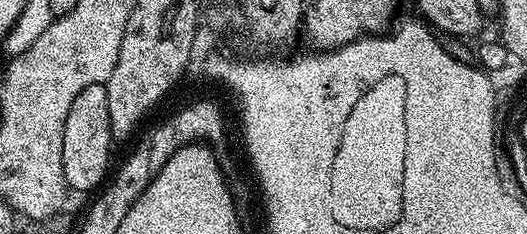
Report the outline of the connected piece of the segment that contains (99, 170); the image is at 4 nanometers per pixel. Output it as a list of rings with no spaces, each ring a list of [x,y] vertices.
[[[105,85],[86,86],[86,90],[82,90],[82,94],[78,94],[78,98],[74,98],[74,103],[70,105],[70,114],[66,114],[66,126],[62,134],[62,170],[64,180],[73,193],[95,193],[109,179],[108,159],[112,156],[112,147],[114,141]]]

